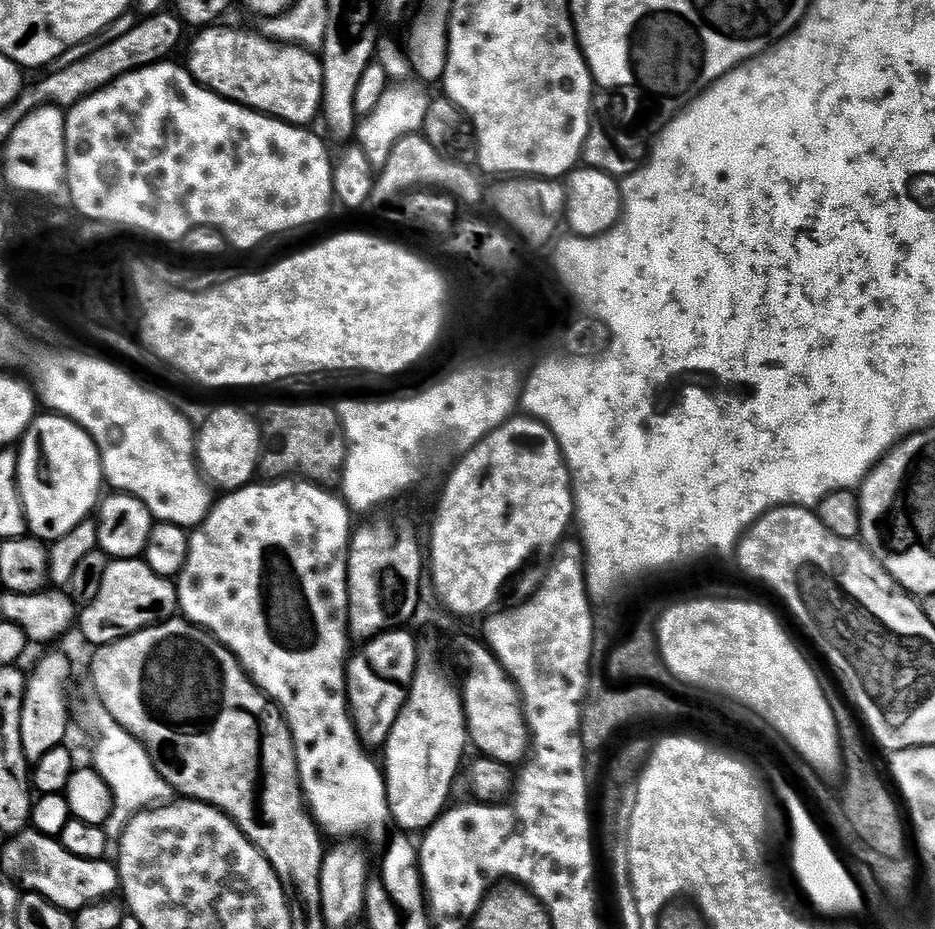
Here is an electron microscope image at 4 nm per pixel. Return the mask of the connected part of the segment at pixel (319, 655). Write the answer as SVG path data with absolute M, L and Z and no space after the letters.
M272 478L267 482L253 482L220 497L209 508L207 516L191 529L188 537L188 557L184 568L175 581L176 598L183 619L211 632L222 644L227 644L236 655L236 661L243 666L252 681L259 686L284 714L288 728L292 731L292 741L296 751L296 774L300 779L300 790L304 803L317 825L322 823L322 806L326 806L326 796L340 794L346 796L350 790L380 790L386 783L381 765L367 756L365 745L361 744L356 727L348 710L348 677L346 661L349 659L348 640L348 545L354 531L354 520L348 517L348 508L339 500L341 497L327 487L313 484L303 478Z

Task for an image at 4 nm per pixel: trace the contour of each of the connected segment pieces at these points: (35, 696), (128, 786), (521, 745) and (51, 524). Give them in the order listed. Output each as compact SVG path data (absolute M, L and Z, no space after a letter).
M48 652L26 676L24 705L22 706L22 750L30 762L61 747L68 736L68 679L72 664L64 652Z
M91 698L84 704L84 720L88 728L97 736L96 745L92 748L91 767L110 786L112 791L112 812L108 815L107 831L119 834L124 831L129 820L137 812L143 812L153 806L171 801L174 789L160 777L156 761L146 745L137 736L126 731L111 714L106 711L99 699Z
M476 638L472 639L472 660L476 660L476 672L472 672L470 682L462 684L462 703L468 735L474 748L476 744L480 751L477 753L490 760L499 760L505 766L511 765L511 760L519 761L525 755L530 740L520 695L505 665L496 659L491 648Z
M40 414L32 421L18 448L20 501L28 519L29 533L41 542L51 542L70 534L74 526L89 519L97 511L102 499L100 487L105 487L104 468L100 464L100 452L92 436L85 428L79 428L73 420L59 414Z

